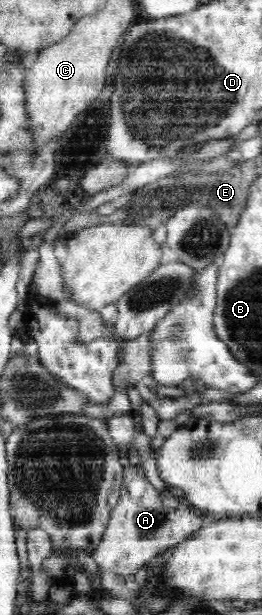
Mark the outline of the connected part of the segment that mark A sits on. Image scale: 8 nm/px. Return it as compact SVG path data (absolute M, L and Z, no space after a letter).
M126 464L120 492L120 500L109 514L107 528L92 552L98 568L103 571L121 576L135 575L145 562L172 549L203 524L204 515L196 508L187 504L177 509L165 507L140 465Z

